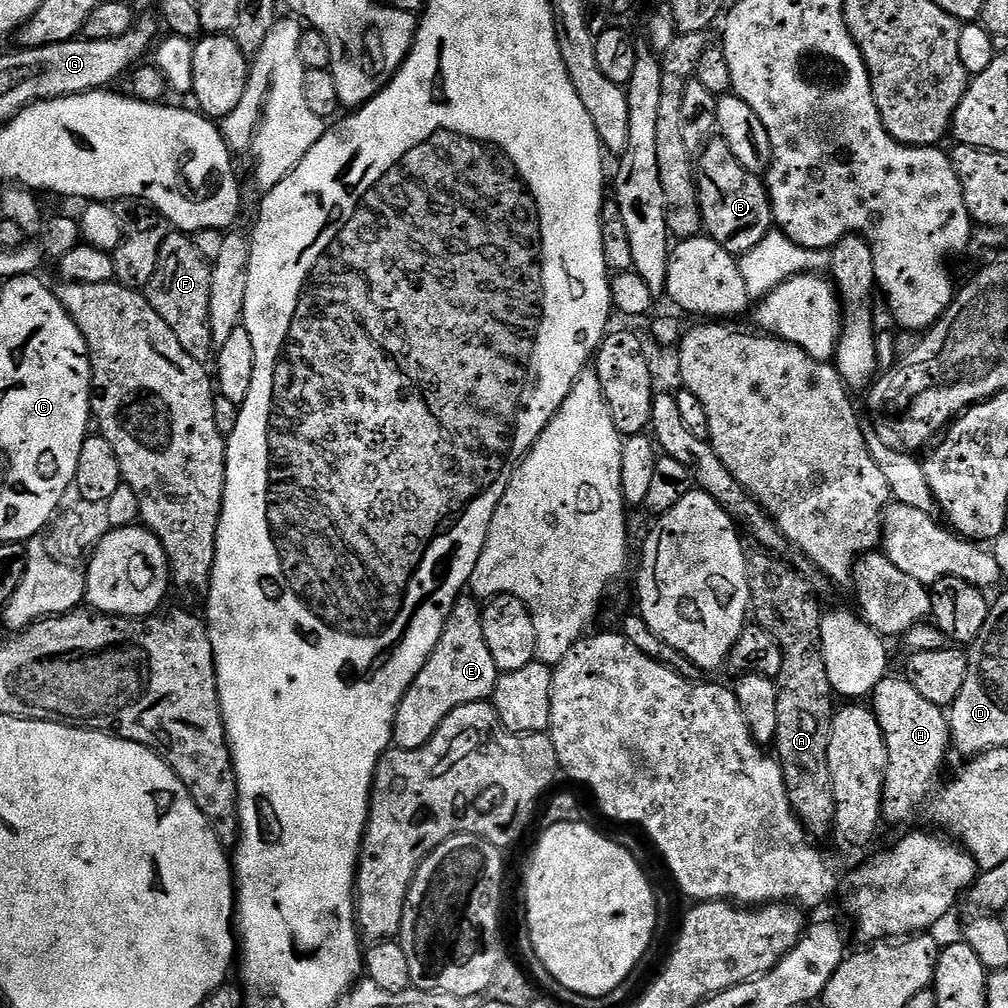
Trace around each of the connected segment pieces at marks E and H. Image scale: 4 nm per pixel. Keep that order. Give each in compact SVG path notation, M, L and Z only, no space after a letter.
M462 594L448 615L438 646L426 658L426 666L418 670L418 678L410 682L396 711L392 727L392 744L402 750L418 750L434 738L438 726L458 706L487 701L496 689L501 672L496 668L490 646L486 646L486 630L482 630L481 601L471 594Z
M889 674L870 693L870 707L886 742L888 765L884 771L884 801L880 807L883 819L892 824L908 820L924 804L936 784L936 775L950 753L952 734L948 730L945 709L926 702L907 678Z

